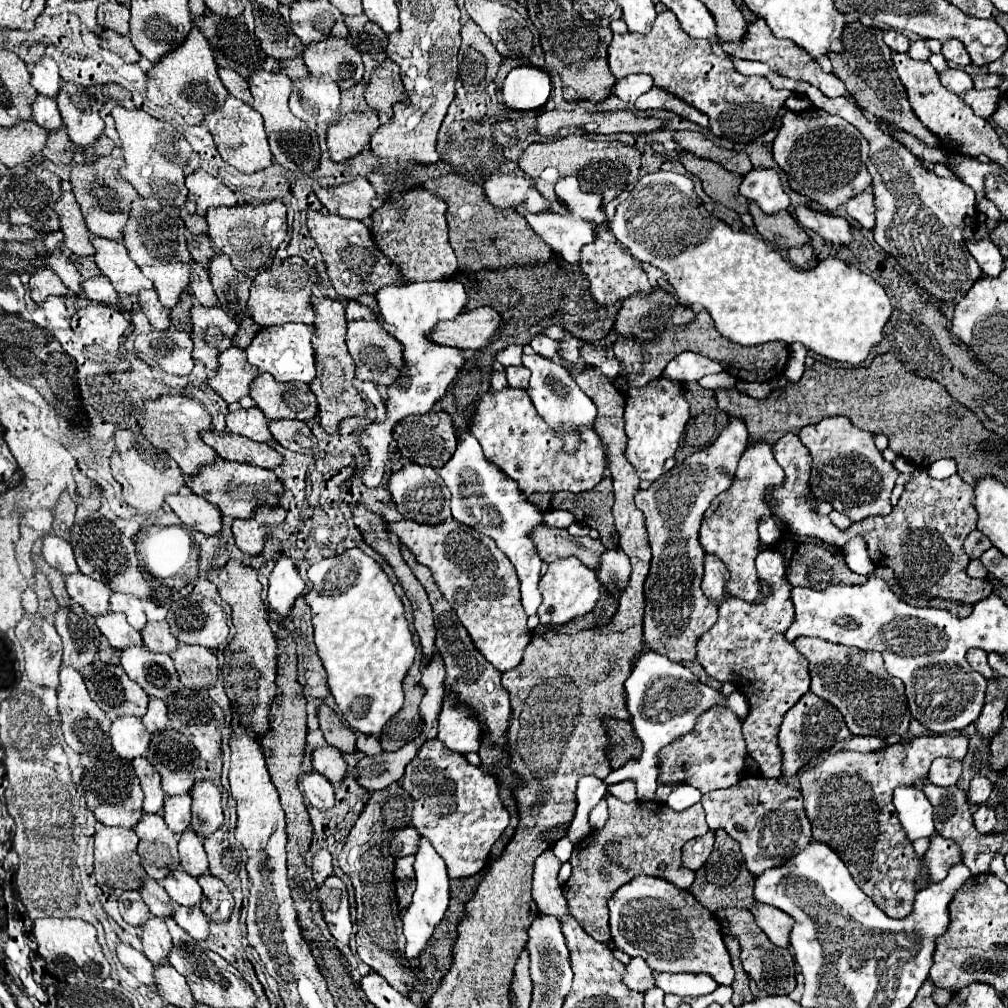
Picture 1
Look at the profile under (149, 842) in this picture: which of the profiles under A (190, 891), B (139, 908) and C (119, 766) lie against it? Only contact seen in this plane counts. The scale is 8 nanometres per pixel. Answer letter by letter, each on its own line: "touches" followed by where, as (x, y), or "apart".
A: touches (170, 871)
B: apart
C: touches (138, 821)

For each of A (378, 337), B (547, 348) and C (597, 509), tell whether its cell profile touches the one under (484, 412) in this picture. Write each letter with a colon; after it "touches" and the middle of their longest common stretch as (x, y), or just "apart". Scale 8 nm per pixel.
A: apart
B: touches (554, 428)
C: touches (580, 492)

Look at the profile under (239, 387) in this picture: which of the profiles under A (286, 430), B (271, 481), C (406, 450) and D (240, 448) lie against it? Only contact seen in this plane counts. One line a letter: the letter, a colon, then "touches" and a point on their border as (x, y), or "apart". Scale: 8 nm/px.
A: apart
B: apart
C: apart
D: apart

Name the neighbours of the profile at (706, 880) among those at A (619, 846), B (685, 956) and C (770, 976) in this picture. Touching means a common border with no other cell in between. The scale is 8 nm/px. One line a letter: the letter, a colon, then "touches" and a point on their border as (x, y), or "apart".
A: touches (693, 881)
B: touches (700, 902)
C: touches (732, 907)

